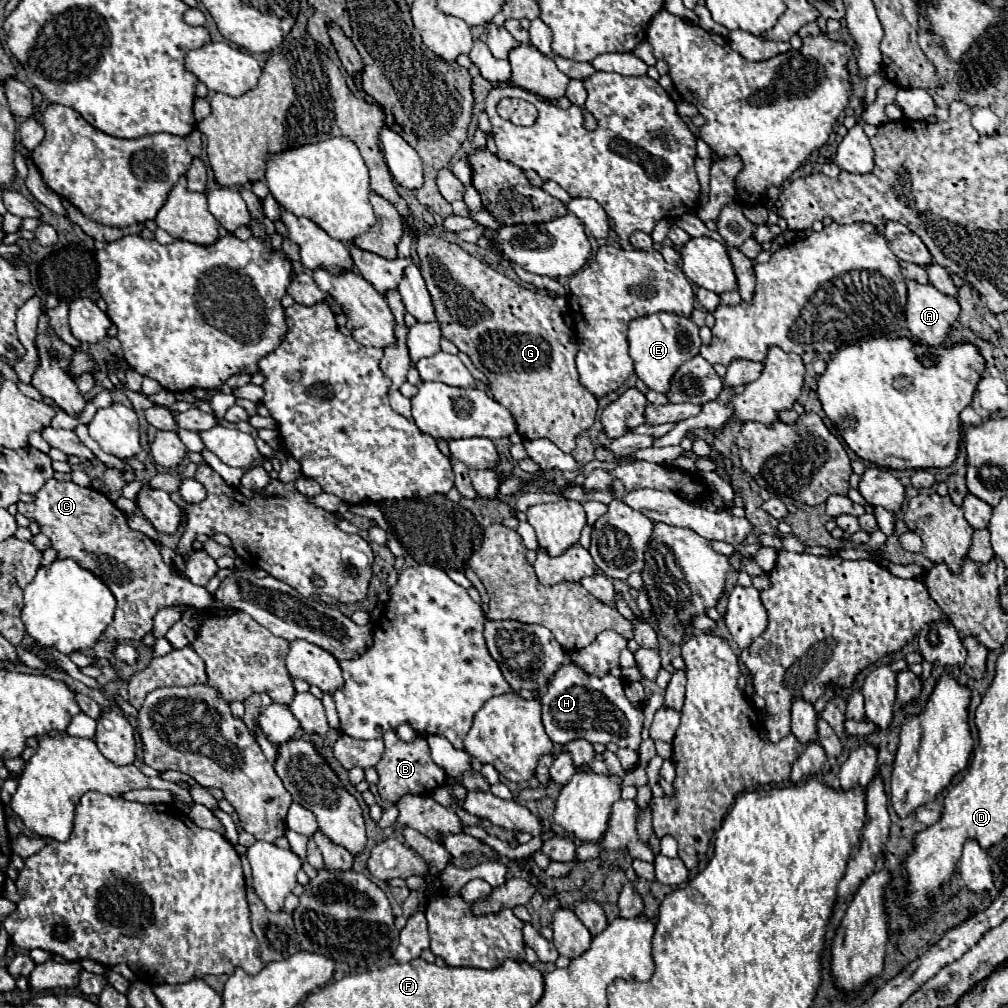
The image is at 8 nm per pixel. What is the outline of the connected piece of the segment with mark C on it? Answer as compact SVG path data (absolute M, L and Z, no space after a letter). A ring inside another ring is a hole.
M50 478L38 492L34 504L18 502L18 512L38 522L40 532L50 538L58 560L72 558L82 568L100 578L116 598L116 612L112 624L104 630L108 642L140 640L152 630L152 618L160 608L186 604L198 610L208 608L212 594L184 578L178 578L162 560L154 542L128 526L126 514L112 504L112 500L94 490L80 488L74 482L58 482Z

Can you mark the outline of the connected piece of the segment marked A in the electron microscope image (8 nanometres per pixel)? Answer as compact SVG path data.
M908 280L908 330L928 346L942 346L958 320L960 306L954 298L940 294L932 284L918 284Z

